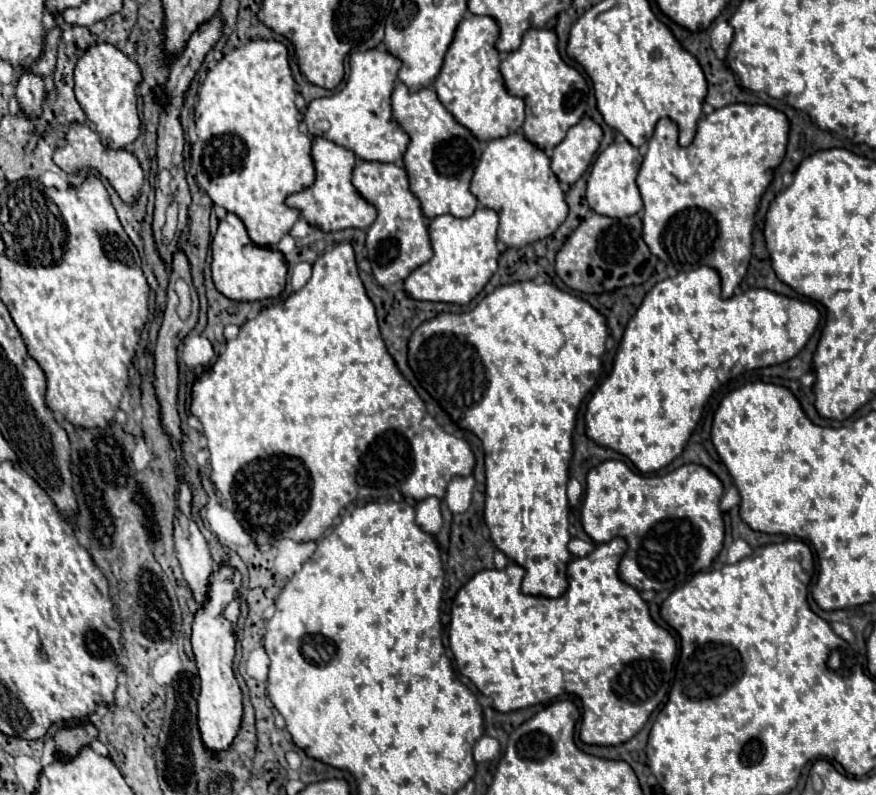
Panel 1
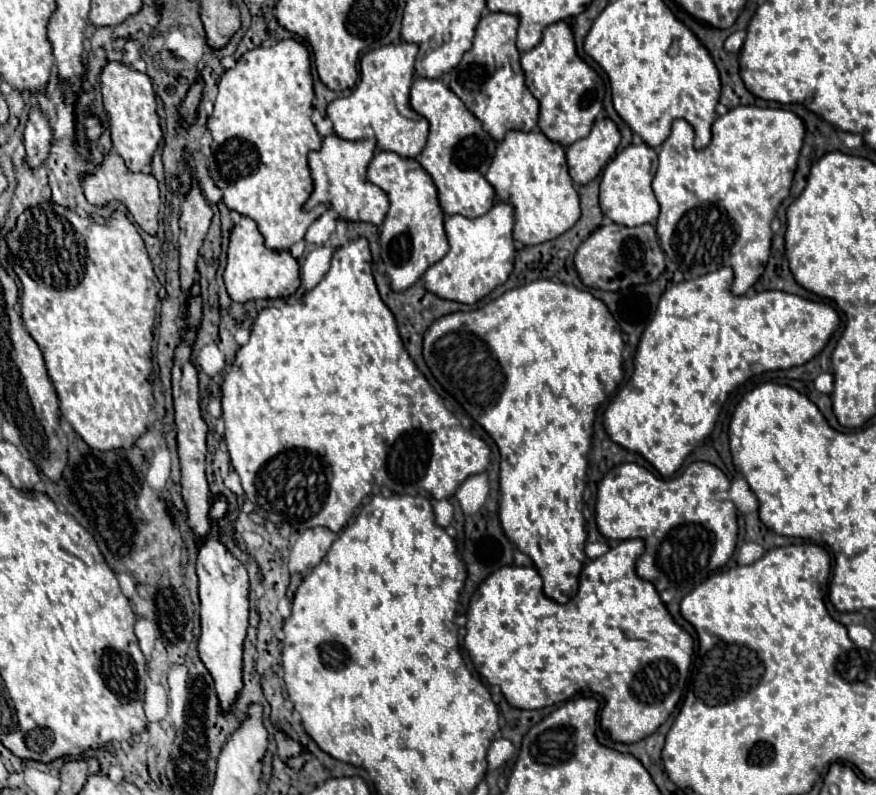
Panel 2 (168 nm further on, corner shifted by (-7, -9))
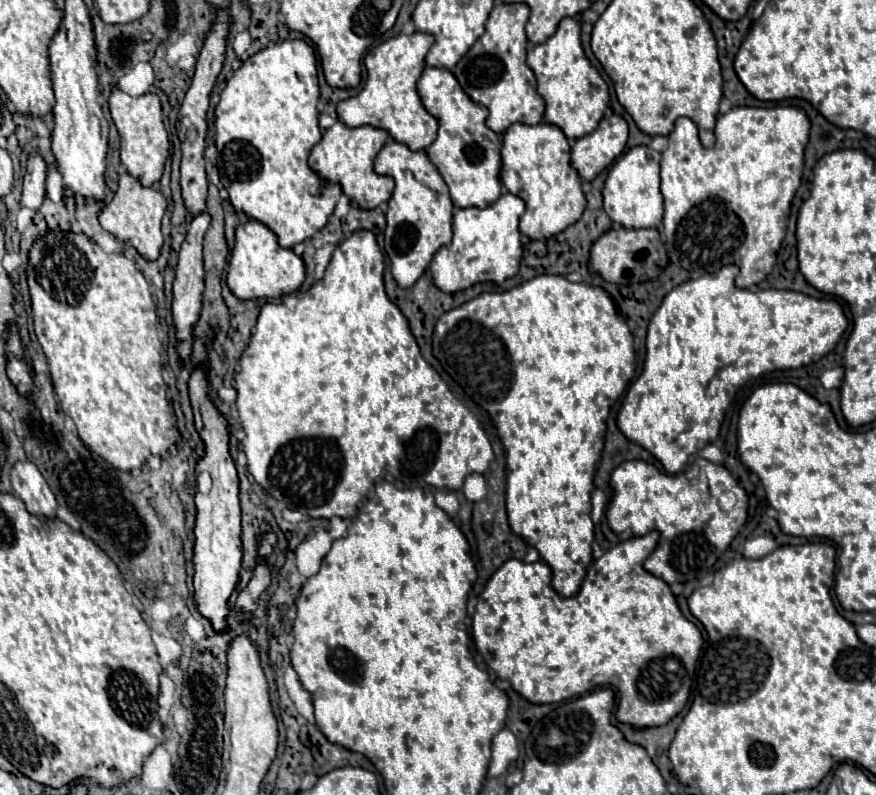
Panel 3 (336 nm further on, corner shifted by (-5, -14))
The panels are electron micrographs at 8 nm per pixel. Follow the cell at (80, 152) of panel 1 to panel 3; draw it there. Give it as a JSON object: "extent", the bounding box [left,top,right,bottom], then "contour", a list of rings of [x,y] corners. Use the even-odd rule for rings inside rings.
{"extent":[100,173,166,261],"contour":[[[128,173],[120,175],[118,181],[118,191],[112,199],[112,203],[108,203],[104,207],[104,211],[100,213],[100,225],[110,231],[116,239],[124,241],[126,245],[136,247],[136,251],[148,259],[148,261],[156,261],[164,243],[162,237],[162,217],[166,213],[166,199],[158,189],[152,187],[142,187],[134,177],[130,177]]]}

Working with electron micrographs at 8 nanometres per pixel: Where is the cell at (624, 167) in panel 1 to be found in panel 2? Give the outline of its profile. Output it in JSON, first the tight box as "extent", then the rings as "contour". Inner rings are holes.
{"extent":[600,144,658,226],"contour":[[[630,144],[620,154],[616,154],[604,168],[600,180],[600,208],[602,214],[612,222],[622,226],[652,224],[658,218],[658,202],[652,192],[652,178],[658,166],[656,152],[646,144]]]}

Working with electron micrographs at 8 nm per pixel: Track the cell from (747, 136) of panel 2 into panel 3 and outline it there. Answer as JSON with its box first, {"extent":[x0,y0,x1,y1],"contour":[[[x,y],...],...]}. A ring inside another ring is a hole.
{"extent":[662,105,810,289],"contour":[[[778,105],[778,107],[732,107],[728,113],[718,117],[716,123],[716,143],[714,147],[706,149],[700,139],[698,139],[698,127],[692,119],[688,117],[678,117],[676,119],[676,127],[674,131],[668,135],[670,137],[670,145],[668,149],[662,153],[662,195],[664,195],[664,237],[666,237],[666,249],[670,255],[672,263],[678,263],[680,267],[684,267],[686,271],[694,273],[694,271],[702,271],[702,273],[714,273],[720,267],[734,263],[740,267],[740,273],[736,277],[738,287],[748,289],[760,281],[764,281],[764,277],[772,271],[776,257],[778,257],[778,249],[782,245],[782,239],[786,235],[786,219],[788,219],[788,209],[792,203],[792,197],[796,193],[796,189],[800,187],[800,179],[802,179],[802,169],[804,169],[804,147],[808,143],[808,133],[810,133],[810,121],[806,117],[806,113],[798,107],[792,105]]]}

